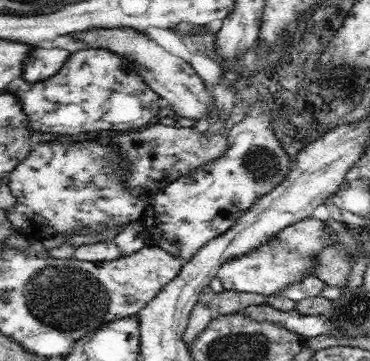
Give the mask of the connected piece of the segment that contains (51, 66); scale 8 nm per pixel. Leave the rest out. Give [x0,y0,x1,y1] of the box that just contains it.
[22,49,70,83]

